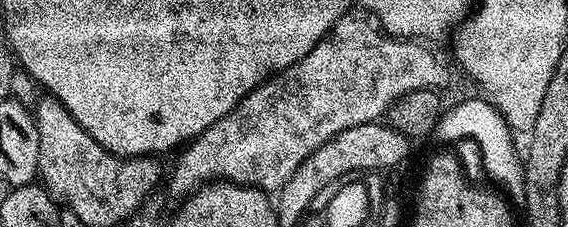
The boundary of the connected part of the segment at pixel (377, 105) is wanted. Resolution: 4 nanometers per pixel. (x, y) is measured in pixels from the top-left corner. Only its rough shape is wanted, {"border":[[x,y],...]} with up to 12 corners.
{"border":[[340,19],[180,152],[168,194],[280,192],[444,61]]}

